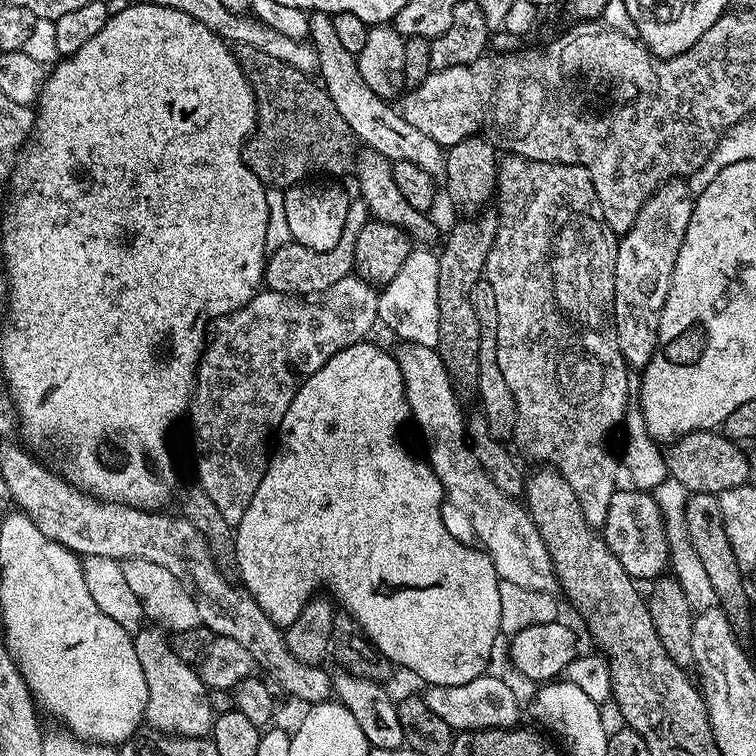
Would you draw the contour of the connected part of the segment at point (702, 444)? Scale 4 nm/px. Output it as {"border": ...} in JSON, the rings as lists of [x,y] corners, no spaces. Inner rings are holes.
{"border":[[[716,430],[691,432],[688,435],[680,436],[667,447],[665,460],[668,473],[671,479],[682,482],[684,488],[687,488],[691,493],[706,492],[723,495],[726,490],[734,489],[735,486],[747,483],[751,479],[750,462],[741,448],[743,447],[739,443],[727,439],[723,433]]]}

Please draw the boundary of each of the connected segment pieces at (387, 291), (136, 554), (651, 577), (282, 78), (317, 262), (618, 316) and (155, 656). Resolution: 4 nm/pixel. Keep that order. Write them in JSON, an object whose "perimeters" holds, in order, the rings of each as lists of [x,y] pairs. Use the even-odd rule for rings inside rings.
{"perimeters":[[[[413,247],[406,258],[402,270],[390,278],[388,284],[379,289],[378,320],[385,324],[404,344],[417,344],[436,348],[438,342],[438,262],[435,251],[427,252],[427,247]]],[[[55,473],[52,478],[52,504],[48,504],[48,516],[40,516],[40,520],[36,520],[34,526],[37,526],[38,530],[46,535],[46,538],[58,542],[59,545],[66,546],[67,549],[82,558],[85,556],[104,556],[119,562],[140,559],[165,567],[178,582],[182,583],[182,588],[186,590],[186,594],[193,599],[194,606],[197,607],[198,618],[203,627],[210,629],[215,636],[230,637],[234,642],[241,643],[254,659],[257,669],[261,673],[264,671],[265,674],[263,673],[263,675],[273,685],[278,684],[279,688],[290,697],[295,697],[300,702],[306,702],[305,705],[308,706],[327,703],[333,695],[332,679],[329,672],[324,671],[326,669],[319,665],[302,663],[296,656],[290,654],[279,625],[273,623],[266,616],[251,595],[234,582],[234,585],[230,583],[220,573],[219,568],[221,567],[211,554],[205,537],[184,517],[166,516],[164,514],[166,513],[156,510],[140,509],[130,507],[127,504],[98,500],[87,493],[82,493],[80,489],[69,484],[59,473]]],[[[621,487],[610,498],[610,510],[606,510],[602,535],[606,546],[610,546],[610,554],[614,554],[618,562],[622,562],[622,570],[626,570],[626,574],[630,574],[637,582],[652,582],[663,577],[670,564],[664,519],[652,492],[627,487]]],[[[238,44],[234,51],[256,99],[256,126],[244,146],[248,169],[268,188],[290,188],[315,177],[315,172],[325,172],[328,178],[351,177],[356,170],[358,141],[323,87],[309,73],[294,70],[254,46]]],[[[359,198],[353,199],[348,206],[346,226],[342,230],[342,238],[338,238],[338,246],[319,252],[295,242],[282,245],[267,257],[264,266],[264,284],[271,291],[286,292],[290,296],[301,298],[316,298],[328,292],[330,286],[334,286],[334,282],[342,282],[342,278],[353,275],[354,242],[369,218],[370,213],[366,202]]],[[[673,178],[668,183],[662,185],[661,188],[653,192],[652,197],[642,206],[642,210],[638,214],[638,218],[634,222],[634,226],[630,231],[623,233],[619,237],[616,245],[616,265],[614,266],[614,318],[616,319],[616,337],[618,338],[618,346],[620,352],[624,356],[624,361],[633,369],[642,370],[657,355],[656,343],[661,343],[660,335],[660,319],[662,318],[662,306],[666,302],[666,294],[670,294],[670,282],[674,274],[674,262],[678,262],[678,250],[682,250],[682,238],[686,238],[686,226],[690,226],[690,214],[694,203],[693,193],[688,193],[688,188],[683,179]]],[[[160,626],[142,627],[133,635],[132,641],[142,666],[142,674],[146,674],[148,701],[144,719],[147,727],[166,732],[169,736],[207,737],[212,730],[214,713],[210,706],[208,687],[200,681],[199,671],[174,654],[169,633]]]]}

